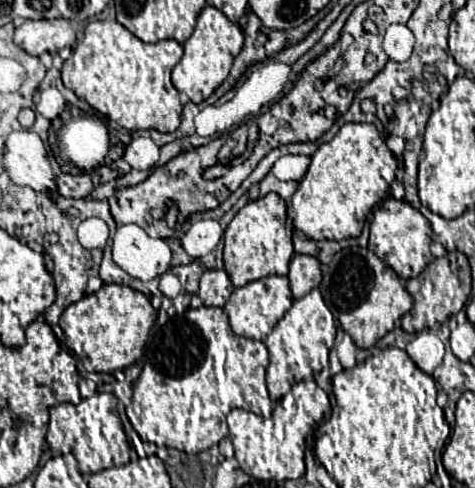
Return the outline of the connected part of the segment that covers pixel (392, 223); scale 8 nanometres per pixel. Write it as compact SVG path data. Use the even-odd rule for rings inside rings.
M388 197L386 201L382 201L380 207L374 209L374 219L370 223L370 249L384 263L388 263L398 273L400 279L416 277L434 259L430 253L430 243L432 243L432 229L428 219L408 201Z

